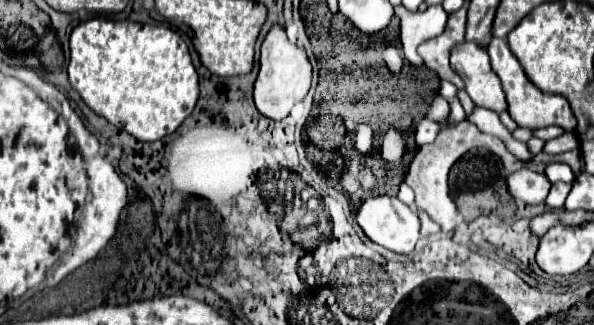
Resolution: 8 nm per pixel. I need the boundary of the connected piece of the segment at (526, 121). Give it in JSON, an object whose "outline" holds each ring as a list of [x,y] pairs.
{"outline":[[[493,39],[489,49],[487,49],[489,57],[491,57],[491,67],[497,73],[497,77],[503,83],[503,89],[507,93],[507,101],[509,101],[509,115],[513,117],[513,121],[519,127],[527,127],[527,129],[541,129],[541,127],[549,127],[549,125],[559,125],[565,131],[573,131],[577,121],[575,115],[569,107],[569,101],[563,95],[549,95],[543,93],[541,89],[537,89],[525,75],[523,67],[519,65],[517,57],[509,51],[509,45],[505,39]]]}

